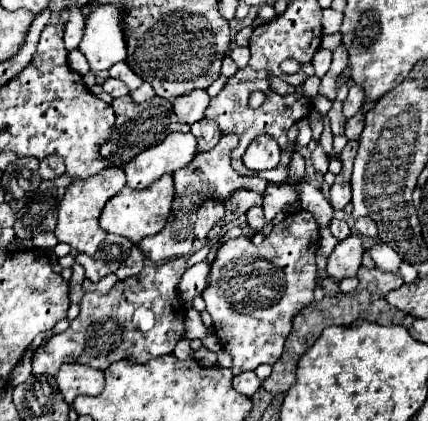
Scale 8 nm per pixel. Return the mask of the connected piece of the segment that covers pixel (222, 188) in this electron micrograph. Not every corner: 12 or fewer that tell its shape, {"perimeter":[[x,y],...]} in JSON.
{"perimeter":[[237,135],[173,173],[167,227],[141,239],[151,261],[185,257],[205,197],[237,189],[265,193],[267,181],[241,177],[229,153]]}

